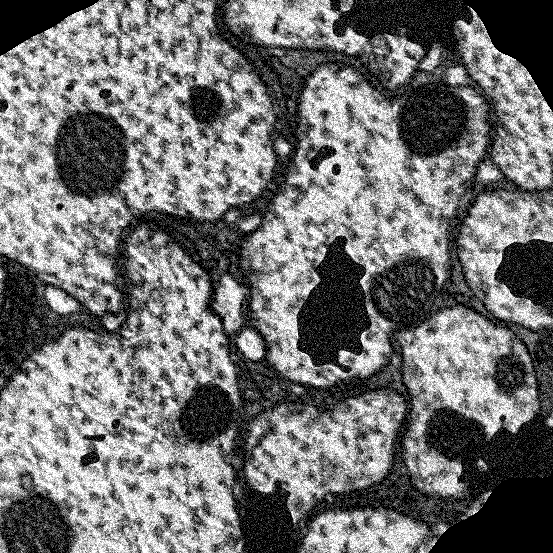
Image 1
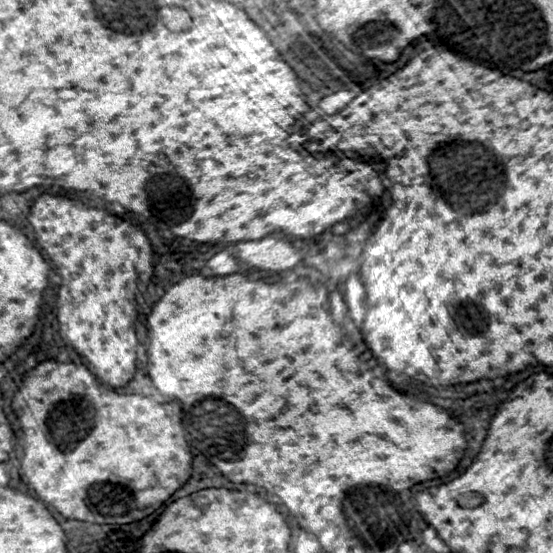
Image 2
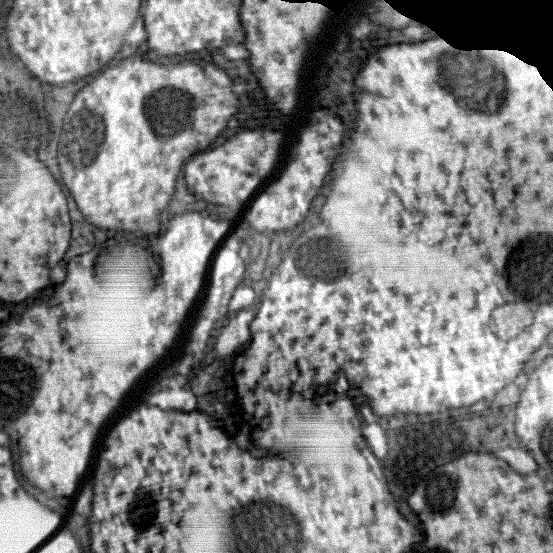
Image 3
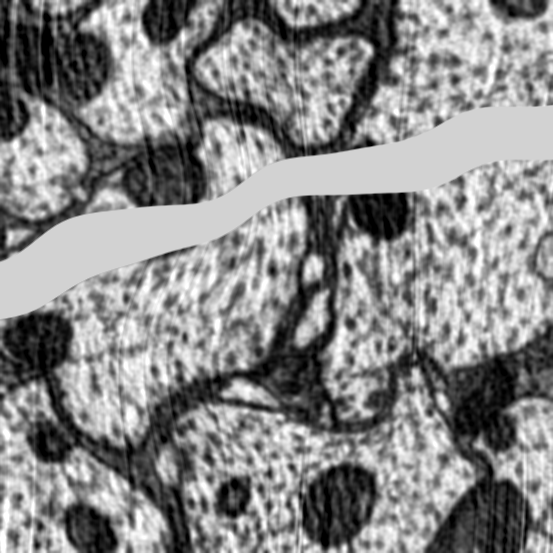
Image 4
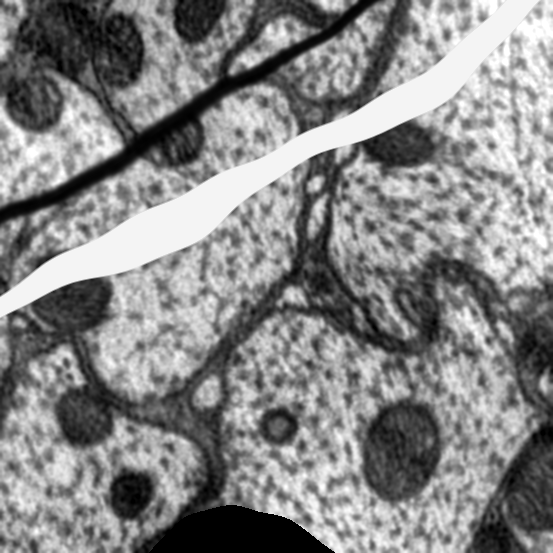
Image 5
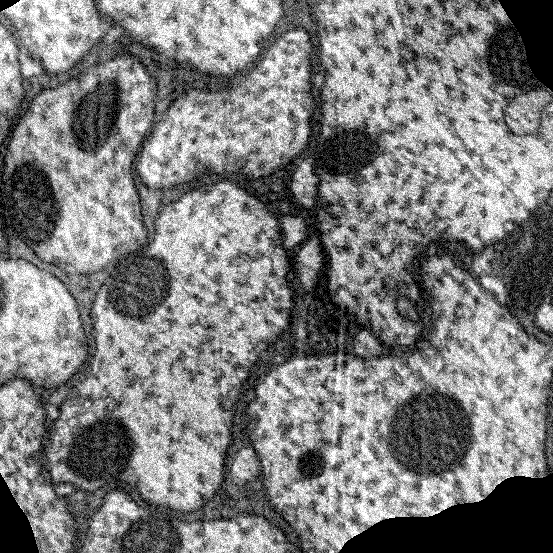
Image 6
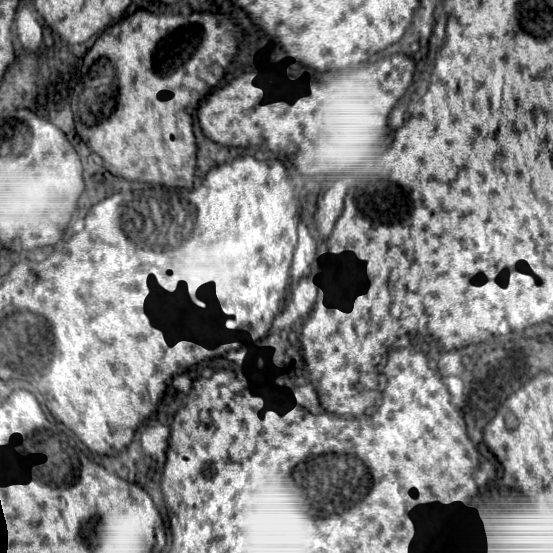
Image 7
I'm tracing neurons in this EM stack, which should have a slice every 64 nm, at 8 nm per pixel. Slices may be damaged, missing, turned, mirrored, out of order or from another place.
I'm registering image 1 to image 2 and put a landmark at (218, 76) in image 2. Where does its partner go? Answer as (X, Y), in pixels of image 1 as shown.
(59, 414)

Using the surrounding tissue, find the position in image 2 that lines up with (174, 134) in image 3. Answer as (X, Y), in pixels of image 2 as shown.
(89, 405)

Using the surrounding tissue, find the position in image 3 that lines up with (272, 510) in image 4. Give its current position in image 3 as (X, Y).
(183, 533)

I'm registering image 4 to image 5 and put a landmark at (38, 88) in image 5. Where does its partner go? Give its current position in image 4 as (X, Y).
(5, 108)

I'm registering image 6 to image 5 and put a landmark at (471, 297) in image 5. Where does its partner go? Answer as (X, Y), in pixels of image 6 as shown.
(450, 266)

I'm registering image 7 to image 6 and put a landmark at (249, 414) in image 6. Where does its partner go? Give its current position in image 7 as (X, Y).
(175, 395)

